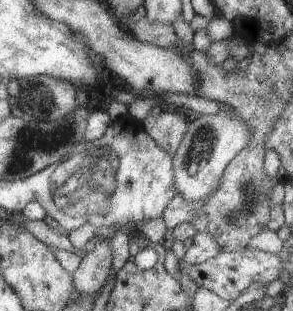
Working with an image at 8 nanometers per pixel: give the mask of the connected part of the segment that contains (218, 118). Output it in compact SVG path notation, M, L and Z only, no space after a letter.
M218 110L214 114L201 114L200 117L187 122L187 129L171 159L171 168L173 171L174 187L178 195L186 201L193 202L201 200L218 189L220 179L237 153L245 147L251 138L251 131L245 121L236 114L226 114L226 110Z

